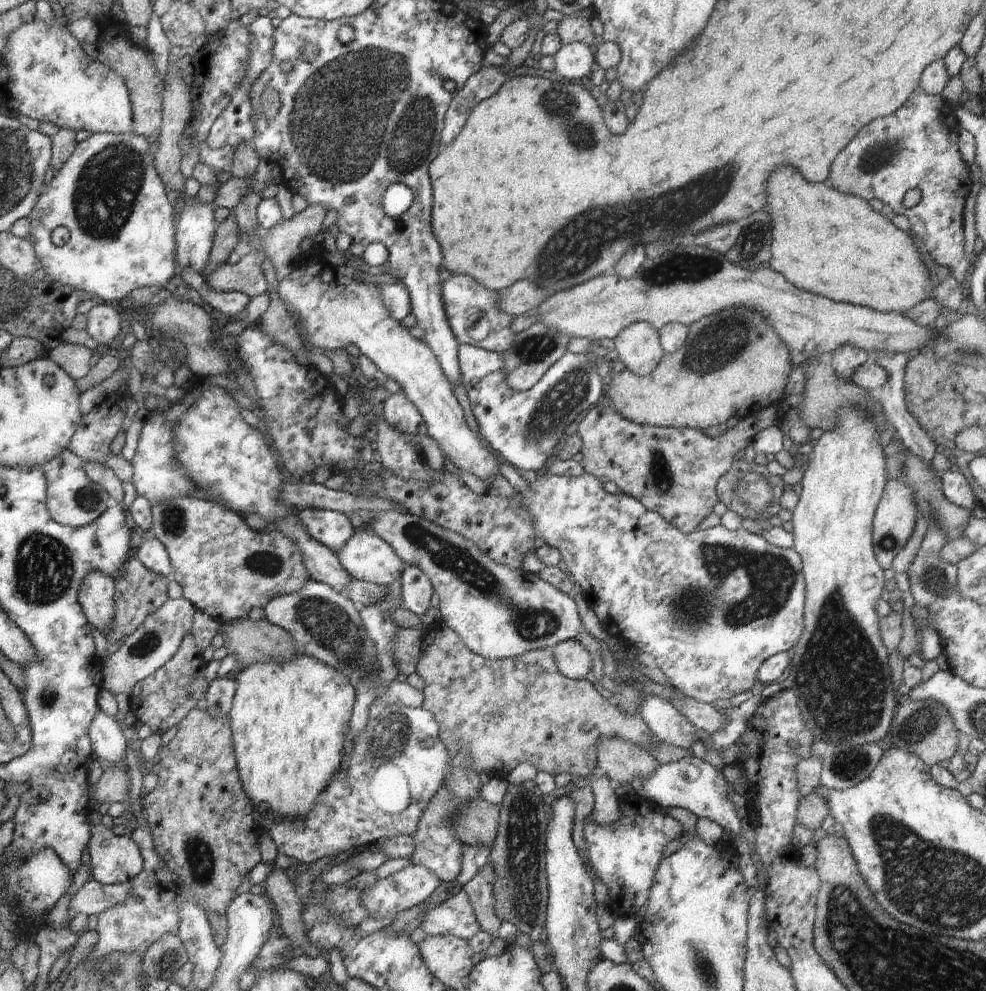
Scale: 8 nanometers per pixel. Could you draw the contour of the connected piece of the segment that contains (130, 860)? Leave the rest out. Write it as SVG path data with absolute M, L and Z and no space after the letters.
M94 817L88 854L92 876L103 885L117 885L137 877L144 868L140 848L128 836L116 835L111 825Z

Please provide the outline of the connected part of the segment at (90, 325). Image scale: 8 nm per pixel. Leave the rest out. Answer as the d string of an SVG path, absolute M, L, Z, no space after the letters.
M99 302L86 314L87 332L98 343L108 345L120 334L121 320L114 308Z

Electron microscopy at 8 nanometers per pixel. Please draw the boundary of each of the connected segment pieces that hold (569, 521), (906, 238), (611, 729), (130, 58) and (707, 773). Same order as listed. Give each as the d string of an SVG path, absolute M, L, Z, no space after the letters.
M539 473L528 488L520 493L524 508L532 514L532 526L536 536L545 544L554 546L566 563L575 582L583 584L584 596L590 608L597 614L601 626L616 639L636 644L642 652L654 658L656 666L664 672L672 688L701 703L712 704L718 699L728 699L748 692L758 679L757 672L772 655L792 651L804 634L804 607L806 604L806 584L802 570L802 560L796 550L780 548L768 542L764 536L749 532L746 529L730 530L724 525L716 525L705 530L696 530L684 534L671 522L664 520L656 511L648 510L641 502L630 495L610 494L604 490L603 483L595 476L583 473L577 477L548 475Z
M784 166L784 168L778 168L772 176L770 176L770 182L768 182L768 194L770 194L770 218L772 218L772 244L770 262L768 266L782 274L784 278L788 279L794 286L799 289L817 294L818 296L832 299L836 302L848 303L853 305L865 306L878 312L897 312L904 313L910 308L920 308L925 305L928 299L928 292L934 287L931 284L930 276L928 276L928 270L924 265L923 255L918 252L918 248L914 246L912 238L904 230L896 228L893 222L890 222L887 218L882 216L881 213L876 212L868 201L851 194L842 194L838 190L834 190L832 187L826 186L824 183L812 183L809 180L804 180L794 168L790 166Z
M439 619L436 621L436 624L432 624L424 636L423 646L420 651L420 658L418 660L416 673L422 676L424 680L424 691L423 698L424 702L422 703L422 708L428 711L438 722L439 726L439 737L440 742L450 751L458 750L455 748L455 745L459 745L460 742L464 744L469 744L468 752L470 753L470 758L472 758L472 766L474 770L480 774L480 772L488 772L488 774L494 774L496 776L506 777L520 764L524 761L531 762L538 772L547 772L552 776L557 776L562 773L569 773L572 776L572 779L575 779L577 776L582 776L583 778L589 777L592 774L592 771L597 766L598 760L596 760L596 744L606 738L606 736L614 736L618 740L626 740L626 742L632 742L636 746L640 746L646 750L650 735L652 730L648 728L648 724L642 720L638 715L626 715L620 712L614 705L610 704L608 699L605 699L594 689L594 685L587 681L586 679L574 680L565 677L556 666L556 660L551 652L551 649L536 649L530 652L525 652L520 656L514 658L500 658L498 660L490 660L480 656L480 654L474 654L472 650L468 648L460 640L460 636L456 634L456 631L452 630L450 626L446 626L444 620Z
M100 19L98 23L103 33L96 42L99 53L97 60L116 71L116 74L120 75L128 87L132 105L133 132L149 140L156 140L160 134L163 121L163 80L153 56L145 46L132 43L127 32L129 25L126 21L122 23L111 19Z
M684 756L676 762L661 763L658 768L648 776L641 780L642 798L651 804L660 805L661 807L684 808L692 812L698 818L706 818L720 825L725 832L730 832L732 836L737 838L738 864L740 871L744 875L746 885L748 885L748 896L752 898L758 890L757 868L751 857L751 847L748 845L746 838L743 836L745 827L742 820L736 817L736 809L731 800L734 788L724 774L718 772L714 766L710 766L706 761L696 756Z

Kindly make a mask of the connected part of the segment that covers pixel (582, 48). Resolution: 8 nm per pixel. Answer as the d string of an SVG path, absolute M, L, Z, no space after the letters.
M581 42L562 45L553 58L557 74L570 80L590 77L596 68L595 56L590 47Z

